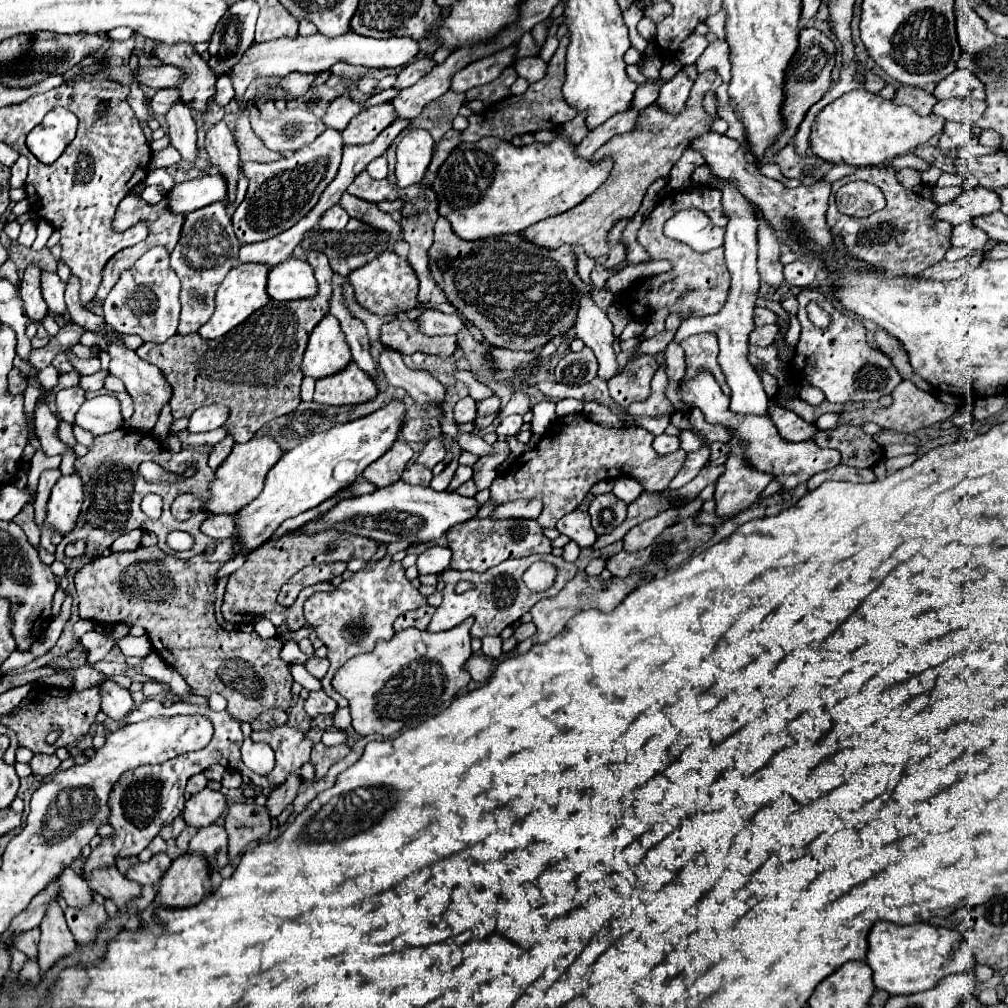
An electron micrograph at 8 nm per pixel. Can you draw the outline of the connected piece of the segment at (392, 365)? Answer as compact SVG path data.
M386 349L380 359L378 365L386 377L386 381L394 387L404 389L418 405L422 407L430 407L430 401L444 401L444 385L440 381L436 381L428 371L420 371L420 369L408 369L402 361L402 355L398 355L396 351Z

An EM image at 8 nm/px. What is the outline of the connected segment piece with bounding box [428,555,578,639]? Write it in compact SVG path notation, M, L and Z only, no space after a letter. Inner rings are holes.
M530 555L524 559L512 559L512 561L504 561L492 569L488 569L488 573L452 573L452 571L444 571L442 579L446 583L446 587L442 589L442 605L436 609L432 621L428 623L428 631L448 631L456 625L460 625L464 619L474 617L474 625L470 629L470 637L486 637L486 635L500 635L504 627L516 623L536 601L544 599L544 597L554 597L574 575L576 575L576 565L574 563L566 563L562 557L554 557L554 555ZM534 561L548 561L558 569L556 575L556 583L544 591L544 593L532 593L524 581L522 575L524 571L534 563ZM458 581L474 581L476 589L466 591L462 595L454 593L454 587Z

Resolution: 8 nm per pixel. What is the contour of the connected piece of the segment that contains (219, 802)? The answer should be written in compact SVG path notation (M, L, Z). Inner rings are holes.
M204 789L186 801L182 819L186 821L186 825L200 829L216 823L216 819L224 813L224 809L226 809L226 797L220 791Z

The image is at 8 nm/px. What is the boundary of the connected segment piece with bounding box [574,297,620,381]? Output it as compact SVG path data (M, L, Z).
M584 297L576 325L574 325L576 337L584 341L586 347L590 347L600 363L598 377L604 381L610 381L620 373L616 353L612 349L614 335L612 335L612 323L606 319L604 311L596 307L596 303L590 297Z

